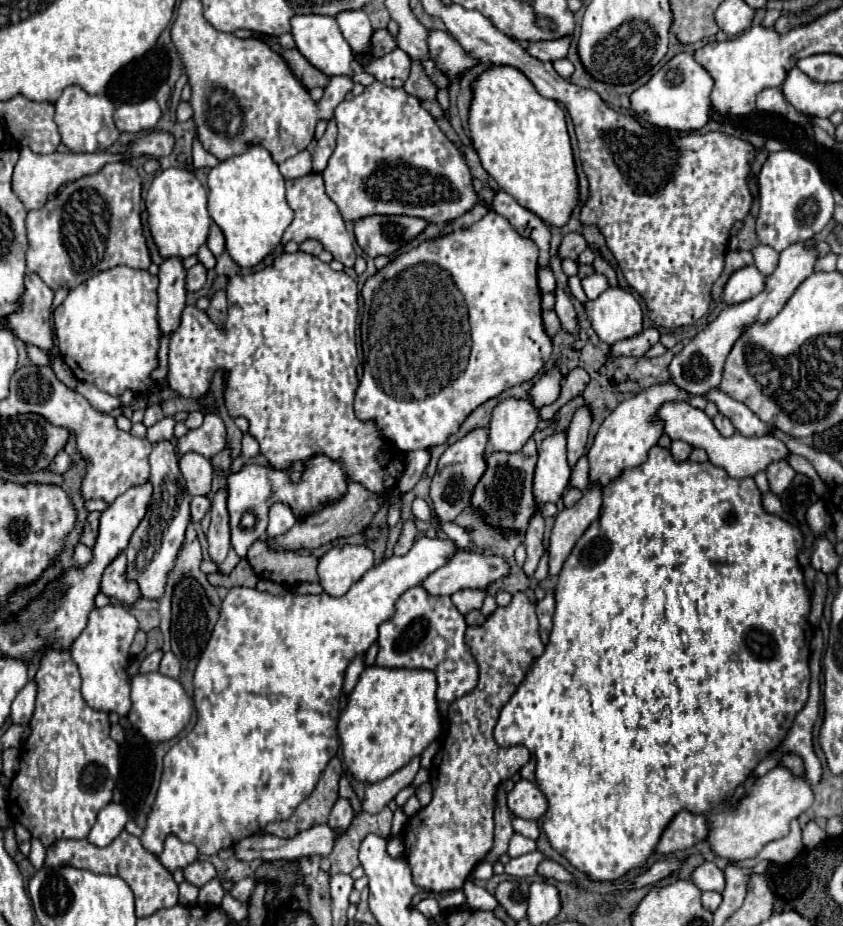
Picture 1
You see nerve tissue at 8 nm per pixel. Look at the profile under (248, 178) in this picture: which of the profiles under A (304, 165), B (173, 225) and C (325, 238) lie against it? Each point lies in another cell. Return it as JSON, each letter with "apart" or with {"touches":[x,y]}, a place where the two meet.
{"A":{"touches":[281,172]},"B":{"touches":[206,204]},"C":{"touches":[289,207]}}

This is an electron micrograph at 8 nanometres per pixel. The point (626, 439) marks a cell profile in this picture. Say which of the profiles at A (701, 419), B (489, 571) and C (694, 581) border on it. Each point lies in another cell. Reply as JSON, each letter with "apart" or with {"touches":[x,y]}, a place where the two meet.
{"A":{"touches":[663,405]},"B":"apart","C":{"touches":[631,466]}}

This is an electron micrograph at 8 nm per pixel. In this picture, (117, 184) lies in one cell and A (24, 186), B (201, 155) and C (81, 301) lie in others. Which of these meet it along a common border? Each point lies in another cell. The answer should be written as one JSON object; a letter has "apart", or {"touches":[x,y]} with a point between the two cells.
{"A":{"touches":[72,181]},"B":"apart","C":{"touches":[108,269]}}

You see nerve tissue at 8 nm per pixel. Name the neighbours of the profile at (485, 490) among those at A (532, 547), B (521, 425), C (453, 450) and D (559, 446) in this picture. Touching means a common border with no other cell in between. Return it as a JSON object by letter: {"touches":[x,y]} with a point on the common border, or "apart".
{"A":{"touches":[528,521]},"B":{"touches":[513,452]},"C":{"touches":[480,479]},"D":{"touches":[532,481]}}

